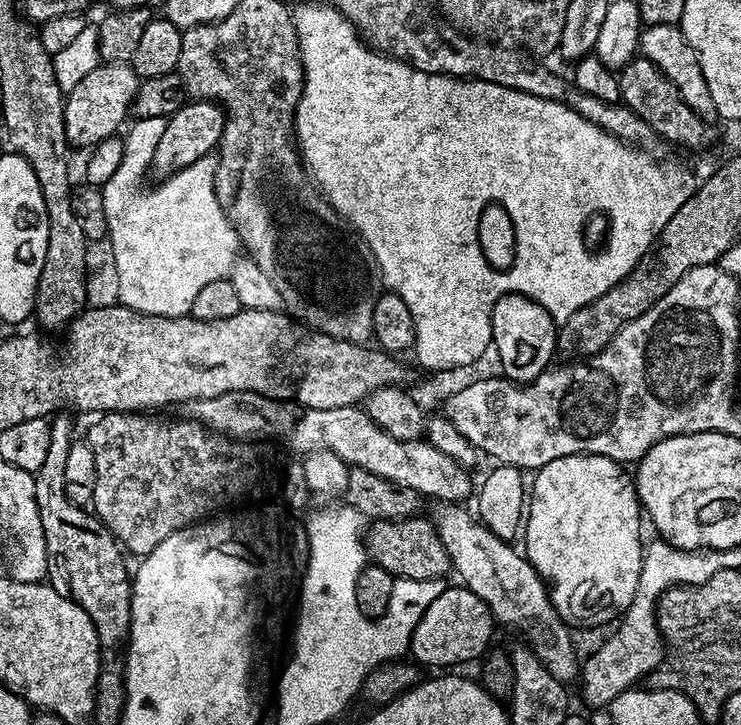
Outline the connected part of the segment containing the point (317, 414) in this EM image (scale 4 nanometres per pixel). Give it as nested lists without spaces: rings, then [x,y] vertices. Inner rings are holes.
[[[231,392],[230,394],[218,394],[218,398],[206,398],[205,400],[193,400],[187,405],[187,415],[197,424],[203,424],[205,428],[219,432],[220,435],[234,440],[245,442],[265,442],[264,440],[284,440],[284,444],[292,452],[307,454],[317,452],[320,448],[330,450],[342,458],[342,462],[348,464],[349,469],[361,468],[370,470],[370,474],[378,474],[378,478],[386,478],[394,482],[400,488],[409,488],[419,492],[421,497],[433,496],[436,502],[464,502],[467,496],[474,492],[474,480],[470,477],[469,469],[463,468],[450,454],[442,454],[427,439],[399,440],[390,438],[386,430],[382,430],[366,413],[363,407],[335,408],[334,410],[314,410],[295,404],[292,400],[275,400],[262,394],[253,392]]]

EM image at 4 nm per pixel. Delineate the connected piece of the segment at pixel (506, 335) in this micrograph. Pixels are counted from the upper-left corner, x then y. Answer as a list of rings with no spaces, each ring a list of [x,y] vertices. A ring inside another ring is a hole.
[[[508,292],[498,298],[492,311],[492,348],[500,359],[499,371],[521,386],[532,383],[553,363],[552,351],[556,348],[556,332],[558,336],[558,325],[552,315],[528,296]]]

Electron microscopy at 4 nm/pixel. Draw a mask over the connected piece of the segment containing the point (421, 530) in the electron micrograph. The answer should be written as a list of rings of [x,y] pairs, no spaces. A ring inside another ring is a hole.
[[[417,514],[406,520],[378,520],[369,523],[368,560],[401,580],[438,580],[450,572],[446,546],[438,538],[431,519]]]

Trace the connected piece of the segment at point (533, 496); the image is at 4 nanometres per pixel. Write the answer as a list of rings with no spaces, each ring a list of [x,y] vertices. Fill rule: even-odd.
[[[577,454],[566,458],[554,458],[546,466],[542,466],[535,473],[536,476],[530,480],[530,499],[526,504],[526,519],[522,524],[522,540],[524,536],[523,555],[527,556],[528,561],[534,566],[534,570],[539,574],[548,589],[548,597],[552,600],[552,605],[565,624],[580,628],[592,628],[595,624],[608,624],[617,619],[628,609],[630,602],[634,598],[634,590],[638,590],[638,578],[642,570],[644,561],[645,545],[640,544],[640,520],[642,524],[642,509],[640,500],[636,497],[636,486],[631,475],[624,472],[625,469],[619,463],[605,456],[586,456]]]

